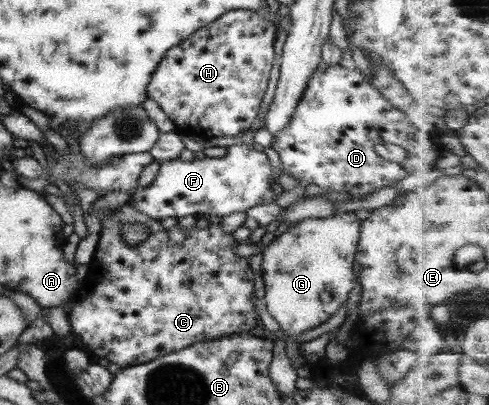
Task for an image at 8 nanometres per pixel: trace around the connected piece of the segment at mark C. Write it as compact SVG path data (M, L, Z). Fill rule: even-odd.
M129 205L111 211L104 219L100 239L96 243L92 259L88 263L88 274L66 305L70 333L78 335L80 341L96 357L104 357L121 368L146 363L161 355L183 350L193 343L218 339L236 332L252 333L250 329L259 324L258 314L250 297L254 297L253 274L249 258L238 257L233 248L238 245L232 233L225 234L219 223L207 228L180 228L172 226L163 230L160 221L150 219ZM121 223L141 223L147 229L148 237L138 245L126 245L120 239Z

